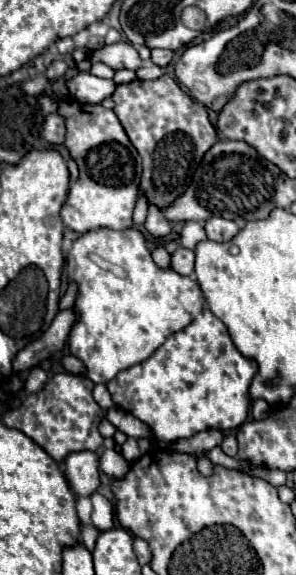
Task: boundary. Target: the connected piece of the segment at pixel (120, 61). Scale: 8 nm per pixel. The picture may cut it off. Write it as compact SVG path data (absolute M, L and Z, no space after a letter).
M119 41L119 43L113 43L113 45L105 45L105 47L97 49L97 51L93 51L89 55L89 59L93 63L103 61L103 63L111 65L115 71L117 69L133 69L133 71L137 71L143 65L143 59L139 57L137 49L131 43L125 43L125 41Z

